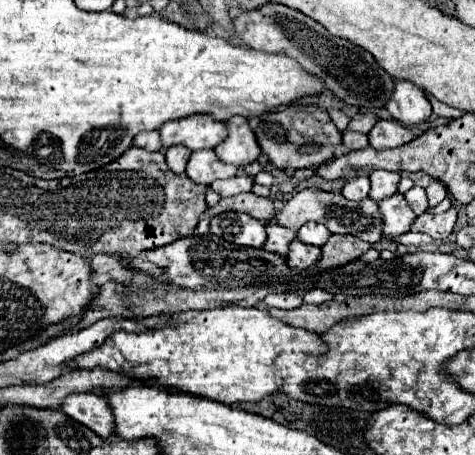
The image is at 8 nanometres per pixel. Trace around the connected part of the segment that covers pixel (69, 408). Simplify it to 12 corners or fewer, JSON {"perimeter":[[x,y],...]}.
{"perimeter":[[67,394],[61,412],[101,438],[111,432],[105,396]]}

